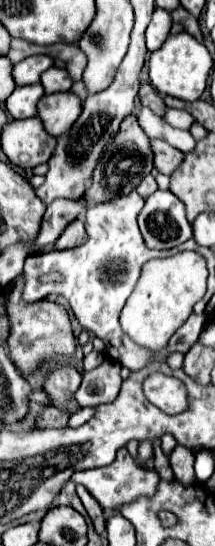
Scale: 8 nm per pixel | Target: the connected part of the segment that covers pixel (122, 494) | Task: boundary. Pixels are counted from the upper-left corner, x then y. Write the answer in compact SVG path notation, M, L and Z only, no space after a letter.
M124 447L118 451L118 457L116 457L116 461L112 461L112 465L76 473L72 477L72 481L82 483L90 491L90 495L102 505L102 509L110 509L110 511L118 511L126 503L132 503L132 501L136 501L140 497L152 497L156 493L156 489L158 489L158 483L160 483L158 473L150 471L150 469L142 469L130 457L130 453Z

